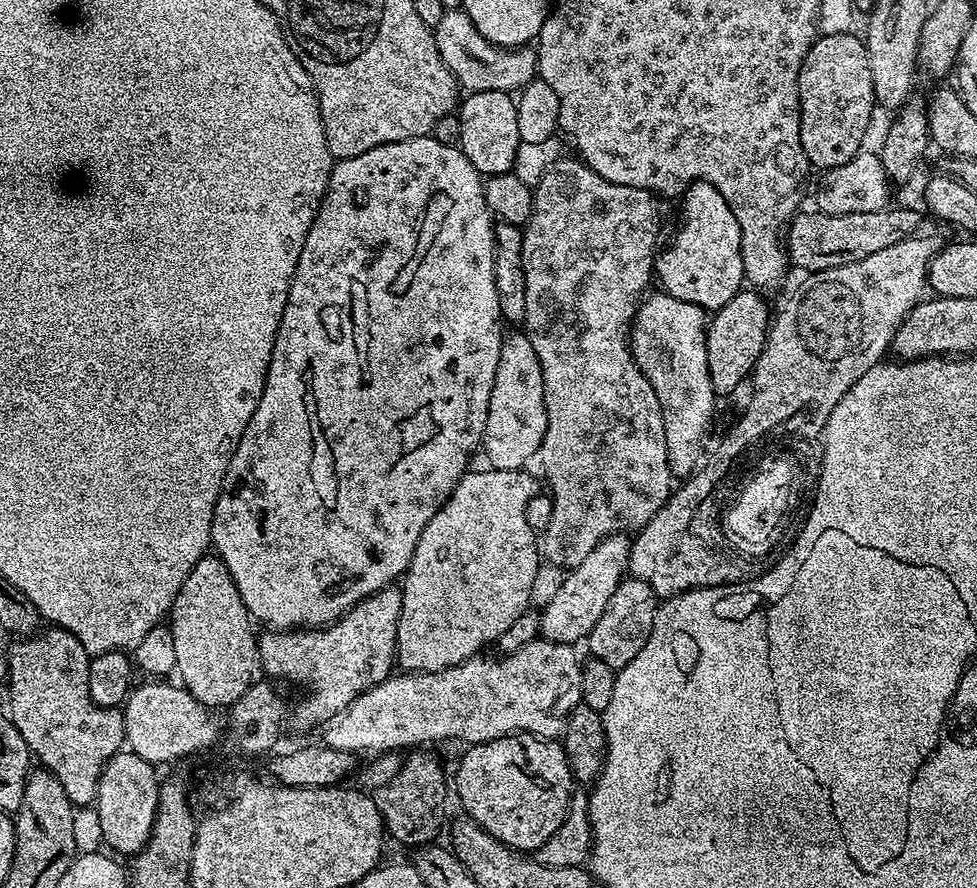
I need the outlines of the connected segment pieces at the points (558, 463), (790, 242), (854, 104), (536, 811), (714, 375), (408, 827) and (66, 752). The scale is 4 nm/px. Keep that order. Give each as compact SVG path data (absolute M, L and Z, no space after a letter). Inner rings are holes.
M561 158L534 185L532 217L522 228L524 234L522 262L526 270L526 314L522 328L528 333L530 342L534 346L534 354L538 354L538 362L542 366L544 401L546 402L546 434L538 453L538 460L544 463L544 472L548 475L546 488L552 491L552 517L548 520L548 529L542 532L542 552L547 563L563 570L578 566L578 562L582 562L586 554L590 554L596 546L611 536L632 534L643 528L650 522L650 518L654 518L654 514L658 514L658 510L668 501L674 488L674 477L668 468L666 430L658 394L654 394L654 386L646 382L642 370L632 359L628 333L630 322L635 318L640 301L646 295L644 287L650 282L653 283L654 280L656 231L660 228L660 212L656 209L655 202L657 203L653 193L646 191L645 188L615 184L602 178L602 174L598 174L579 159Z
M892 206L883 212L833 216L819 210L804 211L797 211L786 229L786 251L791 267L801 268L804 274L862 262L862 258L870 258L870 254L878 254L878 250L886 250L886 246L894 246L894 242L902 242L921 231L920 216L912 208Z
M851 31L821 35L812 41L806 58L798 74L798 94L800 95L800 141L809 165L813 169L827 170L837 168L850 158L858 155L862 146L862 134L870 122L871 110L876 104L874 82L870 82L870 62L868 51L859 35L852 36Z
M517 734L471 745L467 751L456 768L456 780L454 776L454 792L460 795L460 804L468 811L465 813L475 824L481 824L489 834L498 838L501 844L525 854L535 853L542 842L564 824L568 805L572 802L574 781L563 743Z
M741 290L726 302L726 306L715 309L713 320L711 317L708 324L708 365L710 382L717 394L732 392L743 380L745 383L762 354L770 327L770 312L768 316L768 304L760 296L763 295L756 290Z
M412 750L403 757L397 776L383 789L384 800L379 801L380 812L384 816L387 835L400 844L427 846L433 843L436 831L440 828L440 819L444 816L444 799L450 796L450 780L444 777L444 768L428 753L428 750Z
M48 626L39 634L20 638L8 650L8 700L12 703L10 718L26 738L26 746L35 759L62 782L66 798L74 806L91 805L104 764L125 747L124 714L120 708L98 708L90 698L90 657L74 634L64 628Z

